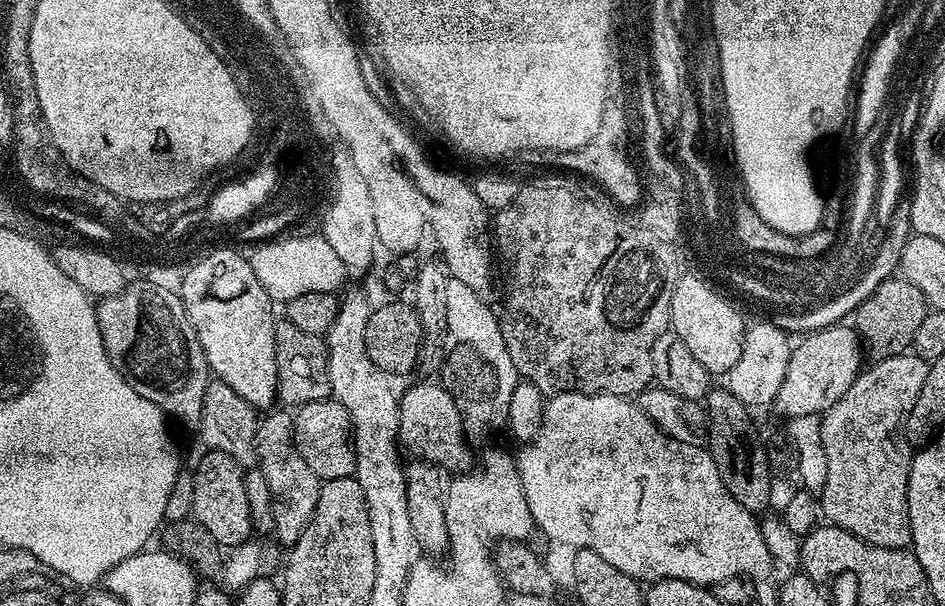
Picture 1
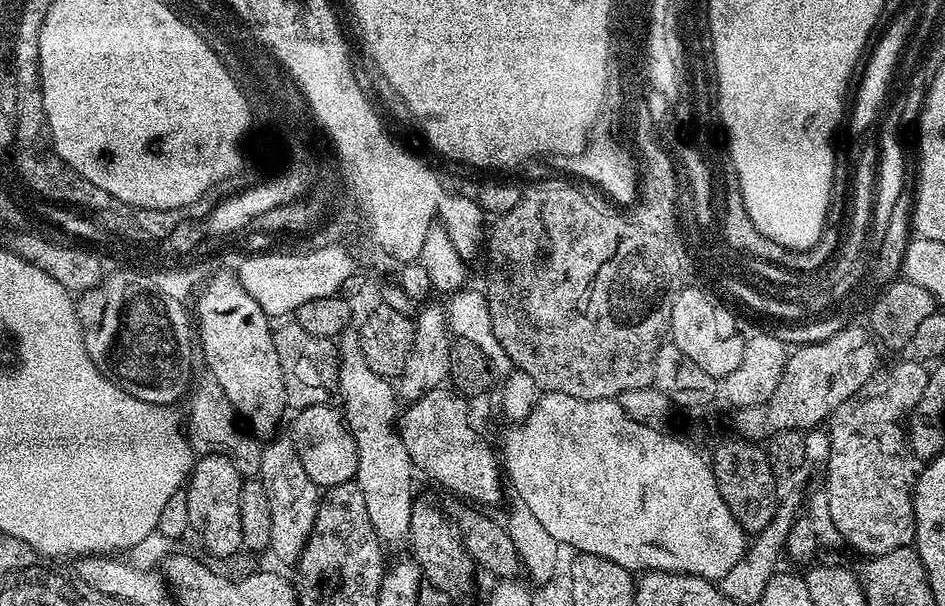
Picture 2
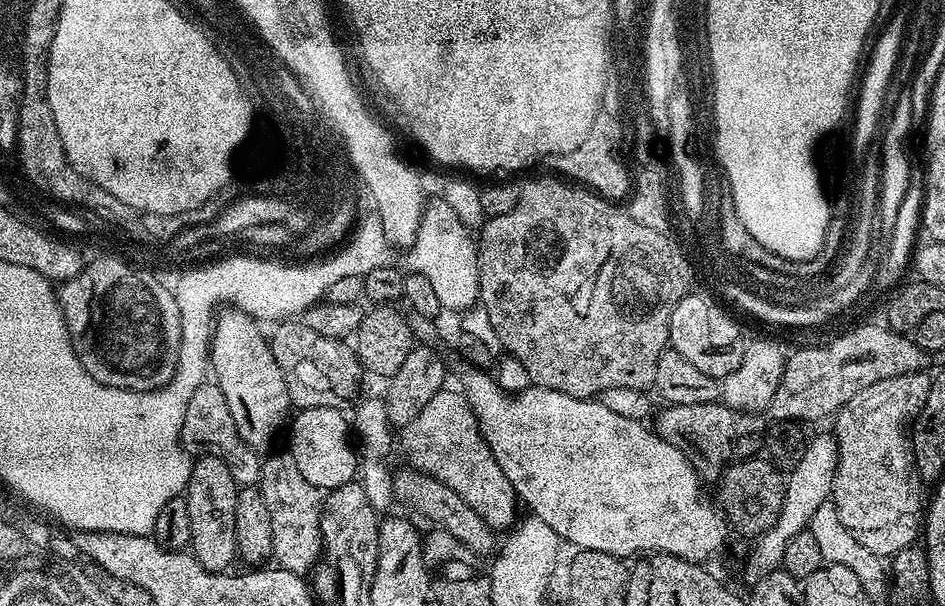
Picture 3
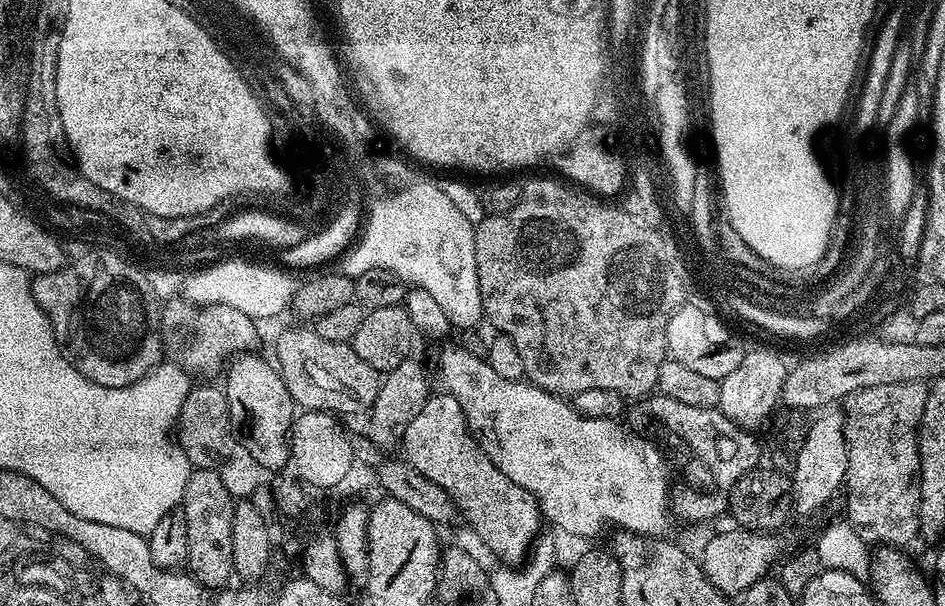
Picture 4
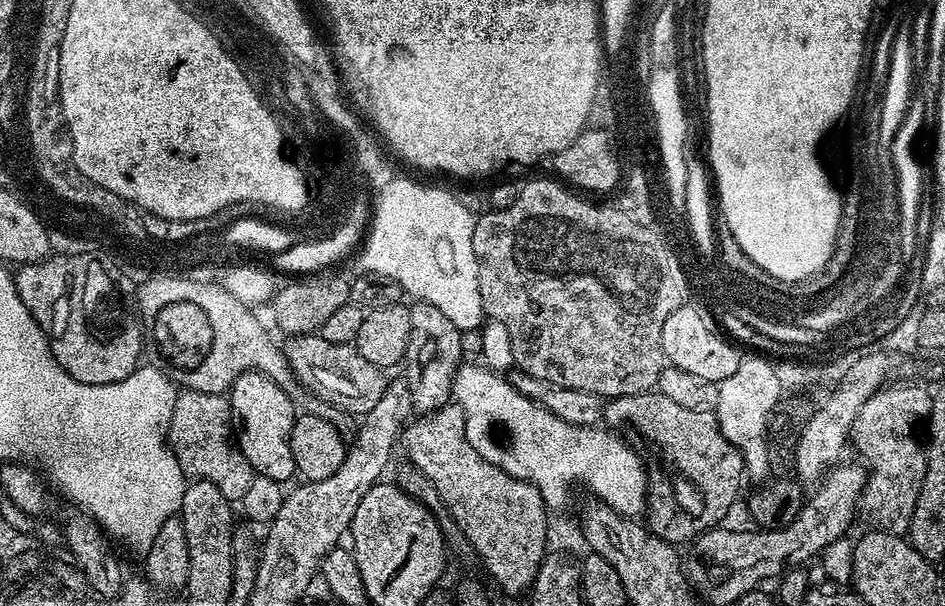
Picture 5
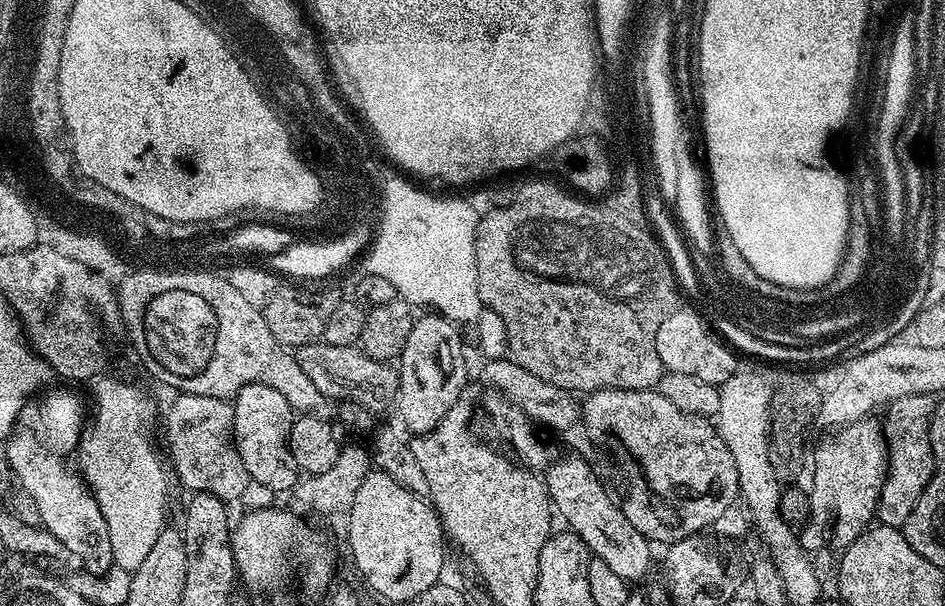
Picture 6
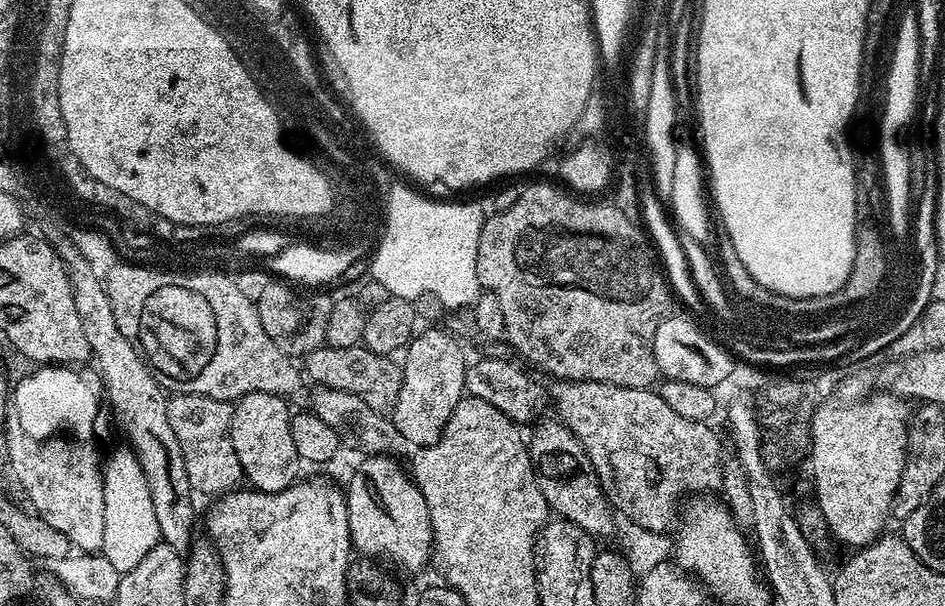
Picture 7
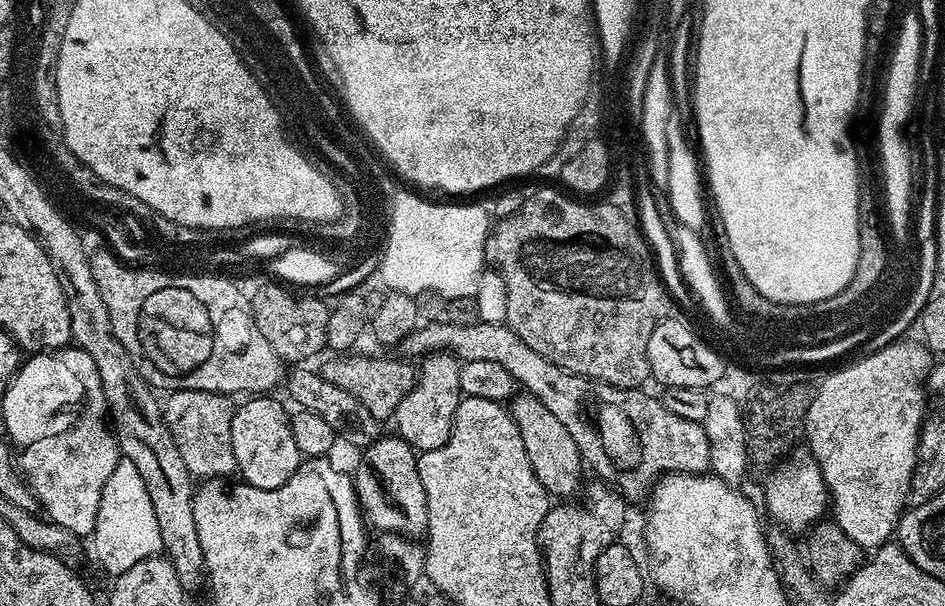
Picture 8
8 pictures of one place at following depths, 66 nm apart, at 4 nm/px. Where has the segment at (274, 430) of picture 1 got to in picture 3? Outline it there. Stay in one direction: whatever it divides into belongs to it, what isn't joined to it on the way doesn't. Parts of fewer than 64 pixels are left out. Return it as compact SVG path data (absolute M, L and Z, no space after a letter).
M287 450L273 451L272 457L260 465L260 493L269 507L273 523L273 561L291 573L309 575L323 552L321 542L321 510L323 497L321 491L306 482L306 477L298 471L298 465Z

